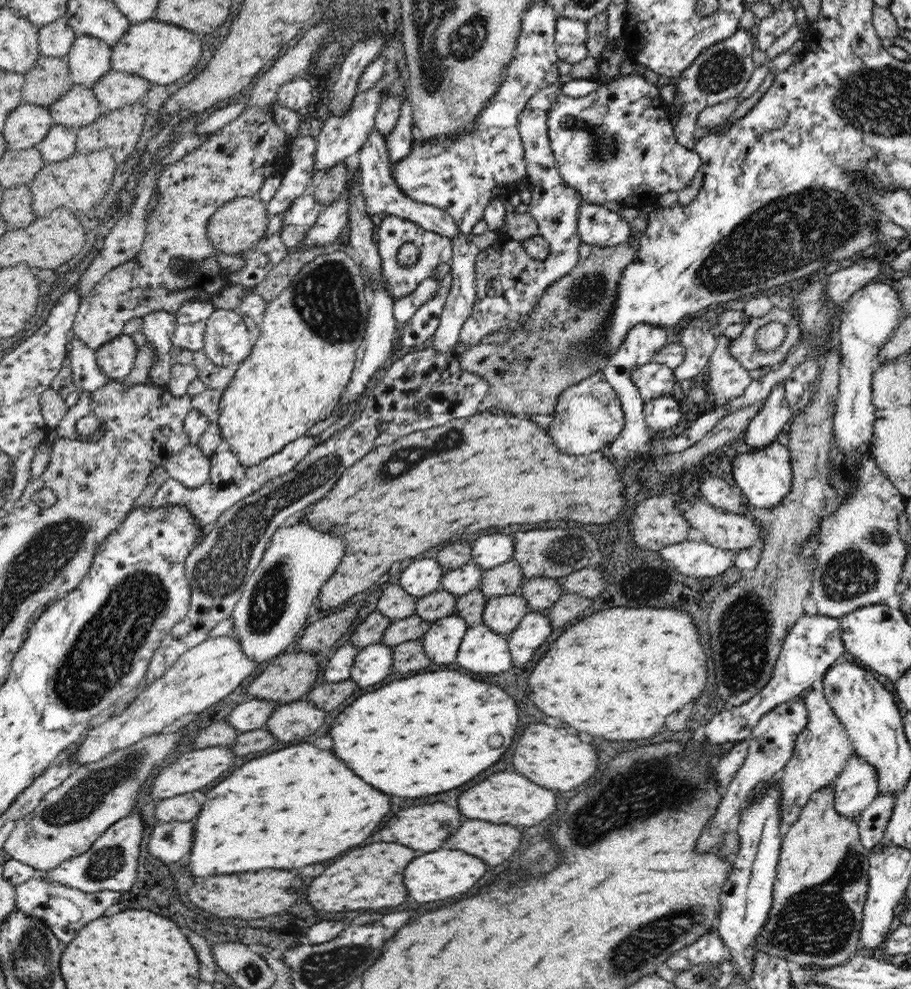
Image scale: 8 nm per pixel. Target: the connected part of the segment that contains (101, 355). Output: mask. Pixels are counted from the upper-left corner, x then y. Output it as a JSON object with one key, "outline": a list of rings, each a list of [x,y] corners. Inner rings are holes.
{"outline":[[[123,332],[95,352],[101,372],[110,379],[122,381],[132,371],[137,348],[134,339]]]}

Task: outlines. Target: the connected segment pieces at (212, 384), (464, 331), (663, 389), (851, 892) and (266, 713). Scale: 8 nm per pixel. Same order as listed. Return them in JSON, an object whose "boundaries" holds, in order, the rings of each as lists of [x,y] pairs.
{"boundaries":[[[[203,350],[193,351],[191,365],[196,367],[197,378],[205,385],[210,392],[212,389],[226,389],[228,384],[234,379],[237,372],[234,368],[222,367],[214,364],[208,359]]],[[[556,84],[540,89],[527,102],[518,123],[527,162],[528,187],[532,194],[528,211],[539,223],[539,234],[550,242],[550,254],[544,259],[532,258],[524,250],[521,241],[512,238],[499,239],[478,253],[475,264],[475,303],[459,334],[459,341],[463,344],[479,345],[482,338],[496,330],[511,328],[513,332],[518,329],[545,289],[556,280],[565,278],[581,260],[579,248],[582,242],[577,220],[578,211],[585,201],[577,190],[573,190],[561,178],[548,136],[547,112],[562,94],[562,89]]],[[[652,362],[640,366],[633,379],[645,401],[675,395],[675,370],[664,364]]],[[[832,784],[812,792],[796,822],[792,822],[781,844],[773,887],[774,904],[768,923],[759,936],[759,950],[786,959],[794,967],[831,968],[843,965],[858,949],[863,909],[869,884],[869,852],[860,839],[857,817],[846,818],[834,806]]],[[[260,699],[242,702],[224,720],[226,720],[228,725],[236,729],[236,732],[240,733],[254,729],[262,729],[264,724],[266,724],[266,720],[270,718],[270,714],[272,714],[278,705],[280,704],[276,704],[274,701]]]]}

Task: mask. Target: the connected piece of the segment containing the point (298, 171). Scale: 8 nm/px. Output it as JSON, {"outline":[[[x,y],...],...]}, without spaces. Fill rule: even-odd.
{"outline":[[[300,136],[289,145],[291,164],[274,198],[267,204],[267,215],[271,219],[278,212],[287,210],[300,195],[312,192],[318,181],[315,170],[316,141],[311,136]]]}

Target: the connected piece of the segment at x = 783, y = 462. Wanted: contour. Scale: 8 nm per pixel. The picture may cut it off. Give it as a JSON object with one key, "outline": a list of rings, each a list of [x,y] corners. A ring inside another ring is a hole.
{"outline":[[[778,441],[762,446],[760,450],[750,448],[749,452],[738,453],[731,464],[735,484],[739,486],[746,503],[758,508],[772,508],[789,494],[792,484],[792,461],[788,445]]]}

